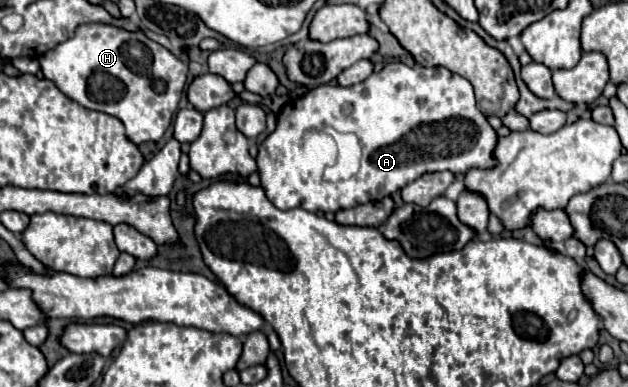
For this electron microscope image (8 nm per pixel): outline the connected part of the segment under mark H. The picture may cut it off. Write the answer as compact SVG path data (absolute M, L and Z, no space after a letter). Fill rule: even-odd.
M91 23L77 27L75 37L67 39L65 43L57 45L49 53L39 57L41 71L47 79L55 81L55 85L73 101L79 105L107 113L111 117L117 117L127 127L127 139L135 145L141 145L145 141L157 141L163 137L165 129L171 123L173 113L177 111L181 91L187 83L187 65L175 57L171 51L167 51L163 45L151 41L143 33L127 33L121 29L115 29L111 25Z

